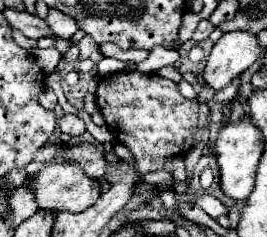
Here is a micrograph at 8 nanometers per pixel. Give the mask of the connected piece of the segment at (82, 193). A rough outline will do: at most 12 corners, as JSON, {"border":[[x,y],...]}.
{"border":[[47,163],[23,183],[41,209],[81,213],[101,185],[81,167]]}

